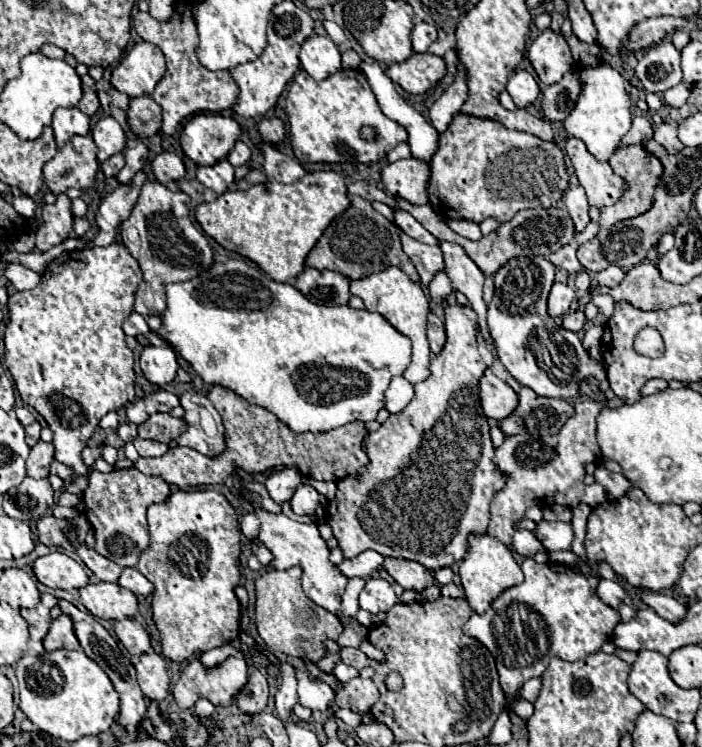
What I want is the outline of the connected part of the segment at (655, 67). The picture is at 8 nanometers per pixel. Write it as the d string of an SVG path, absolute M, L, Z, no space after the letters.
M669 38L647 48L635 68L637 78L643 82L647 92L661 94L681 82L681 52Z

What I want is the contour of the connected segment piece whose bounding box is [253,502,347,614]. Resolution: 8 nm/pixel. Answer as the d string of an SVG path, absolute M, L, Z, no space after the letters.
M253 502L253 510L255 510L257 518L261 520L259 540L275 556L271 566L278 570L301 566L303 568L303 590L305 590L305 594L315 604L337 614L337 610L341 606L341 596L343 596L345 586L347 586L347 578L343 578L341 574L335 574L335 564L329 560L329 548L327 548L325 540L319 536L317 524L315 522L309 522L309 524L295 522L295 520L287 518L285 514L271 514L257 502Z

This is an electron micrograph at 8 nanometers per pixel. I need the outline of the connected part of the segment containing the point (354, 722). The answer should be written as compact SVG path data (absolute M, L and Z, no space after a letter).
M337 708L335 710L335 716L339 718L339 720L343 720L347 726L351 726L351 728L357 728L359 724L361 724L361 714L359 712L353 712L353 710L341 710L341 708Z

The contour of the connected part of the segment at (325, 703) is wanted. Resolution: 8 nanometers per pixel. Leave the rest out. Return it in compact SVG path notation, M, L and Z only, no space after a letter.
M295 668L297 690L299 690L299 704L311 710L325 710L331 706L335 692L331 686L319 682L307 668Z

